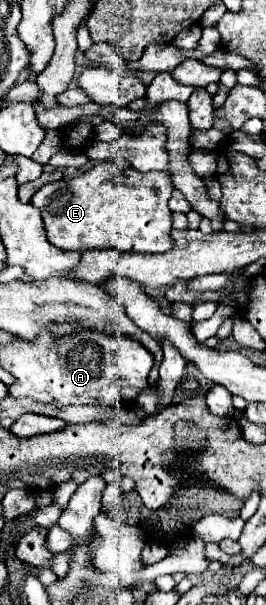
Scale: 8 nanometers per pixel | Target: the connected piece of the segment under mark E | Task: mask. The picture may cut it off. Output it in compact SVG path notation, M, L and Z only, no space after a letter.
M125 160L101 162L95 168L87 170L83 176L73 180L59 180L45 184L31 200L35 208L41 210L47 240L61 250L107 250L117 248L121 252L145 252L145 254L163 254L169 252L175 242L171 238L173 214L167 208L167 202L173 192L173 180L169 172L139 172L127 166Z

